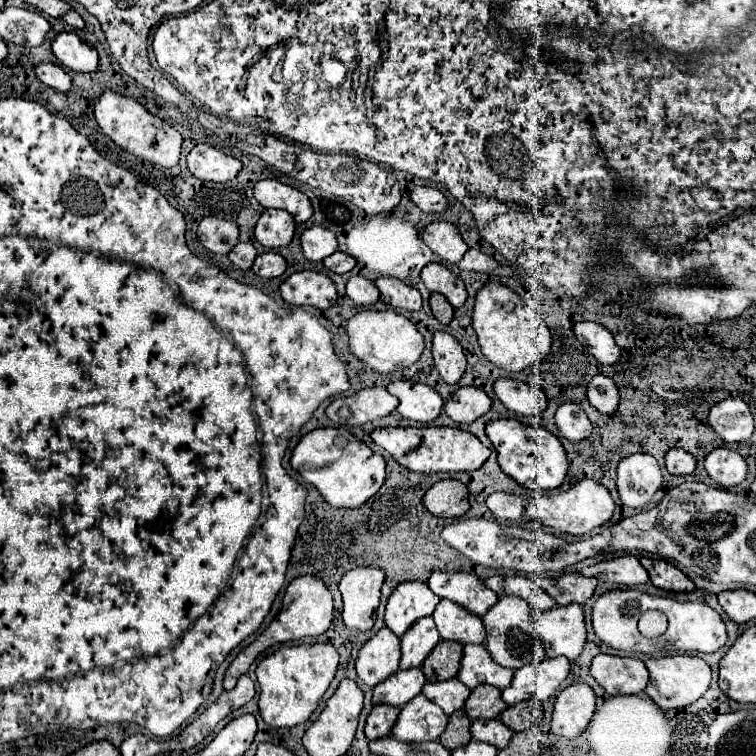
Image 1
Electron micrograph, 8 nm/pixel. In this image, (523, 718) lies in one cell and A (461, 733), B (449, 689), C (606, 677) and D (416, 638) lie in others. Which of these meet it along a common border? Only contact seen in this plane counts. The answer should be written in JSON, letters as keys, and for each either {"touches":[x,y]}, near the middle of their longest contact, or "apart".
{"A":"apart","B":"apart","C":"apart","D":"apart"}

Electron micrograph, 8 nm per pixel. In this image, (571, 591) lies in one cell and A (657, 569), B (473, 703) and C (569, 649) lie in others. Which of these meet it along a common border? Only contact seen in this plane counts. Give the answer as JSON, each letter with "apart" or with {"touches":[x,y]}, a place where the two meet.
{"A":"apart","B":"apart","C":{"touches":[570,603]}}

